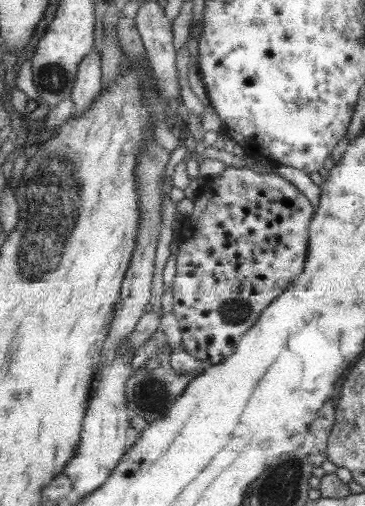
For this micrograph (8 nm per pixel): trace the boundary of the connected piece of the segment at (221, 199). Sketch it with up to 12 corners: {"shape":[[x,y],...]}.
{"shape":[[278,173],[208,178],[182,228],[182,346],[234,354],[306,270],[316,208]]}

